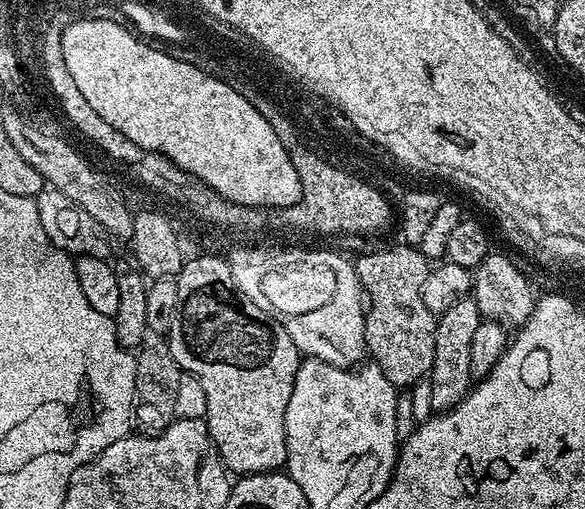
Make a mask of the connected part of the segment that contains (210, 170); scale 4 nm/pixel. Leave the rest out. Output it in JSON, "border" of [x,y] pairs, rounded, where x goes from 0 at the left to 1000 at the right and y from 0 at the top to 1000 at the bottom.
{"border":[[[132,35],[120,45],[123,47],[116,55],[108,55],[101,63],[106,73],[106,88],[103,90],[106,112],[113,112],[113,136],[120,136],[135,179],[147,191],[147,200],[168,220],[168,230],[188,238],[188,246],[195,246],[195,253],[202,253],[202,261],[215,261],[215,269],[222,269],[222,277],[229,277],[229,285],[239,287],[244,295],[267,297],[272,305],[280,305],[291,316],[297,316],[297,324],[304,324],[318,340],[325,340],[349,365],[366,371],[388,399],[405,399],[415,407],[494,407],[516,387],[516,356],[509,348],[509,332],[503,332],[503,316],[491,306],[489,293],[475,277],[475,267],[462,250],[460,238],[455,238],[446,222],[436,218],[434,206],[414,183],[381,163],[373,151],[347,141],[342,134],[315,132],[315,124],[294,124],[301,112],[299,106],[282,100],[277,108],[267,108],[274,92],[248,81],[238,67],[227,65],[210,43],[198,43],[193,37],[178,41]]]}

